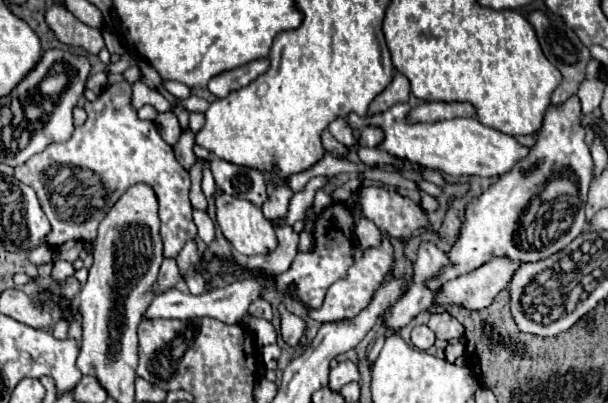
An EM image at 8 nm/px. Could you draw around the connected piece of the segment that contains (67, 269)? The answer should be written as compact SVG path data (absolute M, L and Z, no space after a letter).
M56 260L54 262L54 270L52 270L52 278L58 282L64 282L68 276L74 274L74 266L66 260Z

